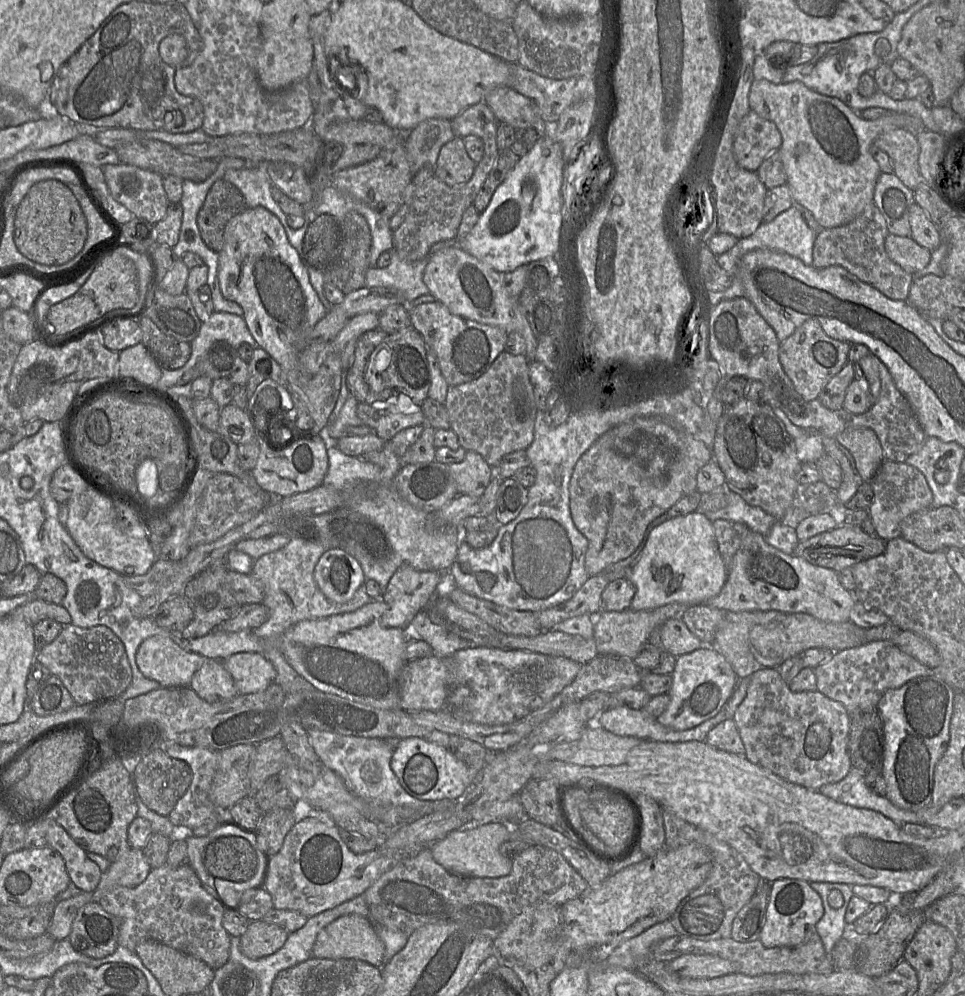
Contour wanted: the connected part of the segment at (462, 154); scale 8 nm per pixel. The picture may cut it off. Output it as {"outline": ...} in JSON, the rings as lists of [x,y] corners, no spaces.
{"outline":[[[455,136],[439,152],[434,175],[449,186],[462,186],[470,180],[476,163],[468,155],[462,137]]]}

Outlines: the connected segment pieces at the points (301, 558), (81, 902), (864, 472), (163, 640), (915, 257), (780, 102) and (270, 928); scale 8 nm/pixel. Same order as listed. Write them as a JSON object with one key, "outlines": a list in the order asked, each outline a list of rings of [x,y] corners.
{"outlines":[[[[294,536],[283,548],[255,560],[252,568],[251,575],[264,587],[262,604],[268,610],[267,620],[253,632],[265,642],[263,655],[276,670],[274,683],[278,684],[286,693],[313,690],[315,687],[286,661],[278,648],[278,638],[300,621],[354,612],[365,604],[371,603],[364,586],[357,589],[353,597],[346,603],[331,601],[322,593],[316,584],[314,570],[324,551],[325,548],[322,544]]],[[[81,892],[69,899],[57,901],[46,933],[56,941],[67,939],[78,910],[91,901],[91,892]]],[[[868,428],[847,429],[835,440],[851,453],[861,480],[870,482],[884,460],[874,431]]],[[[163,636],[147,638],[136,653],[136,663],[142,674],[165,688],[189,686],[204,659]]],[[[889,234],[884,245],[889,258],[908,273],[915,274],[930,263],[931,252],[911,237]]],[[[755,79],[749,92],[749,106],[760,117],[776,124],[782,136],[779,152],[791,196],[795,204],[809,210],[823,228],[846,225],[873,203],[875,185],[882,172],[869,149],[879,135],[904,128],[905,119],[909,118],[908,114],[894,114],[865,120],[839,99],[819,94],[800,81],[774,84],[765,79]]],[[[253,920],[244,934],[240,936],[240,950],[250,959],[259,959],[278,951],[286,942],[289,932],[284,928]]]]}

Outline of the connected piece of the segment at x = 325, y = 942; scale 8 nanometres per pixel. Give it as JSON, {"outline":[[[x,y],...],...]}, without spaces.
{"outline":[[[349,914],[337,918],[319,932],[312,949],[312,956],[322,959],[358,959],[382,967],[384,952],[384,943],[377,935],[370,917]]]}

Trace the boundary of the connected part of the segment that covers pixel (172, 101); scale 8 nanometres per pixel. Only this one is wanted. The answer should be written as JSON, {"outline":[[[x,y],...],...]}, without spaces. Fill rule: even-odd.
{"outline":[[[121,4],[60,67],[50,88],[51,103],[63,117],[100,128],[195,131],[202,127],[204,107],[197,98],[178,92],[175,74],[178,69],[192,65],[202,48],[199,30],[184,4]],[[171,34],[180,34],[187,42],[187,57],[177,65],[165,63],[159,54],[160,42]]]}

